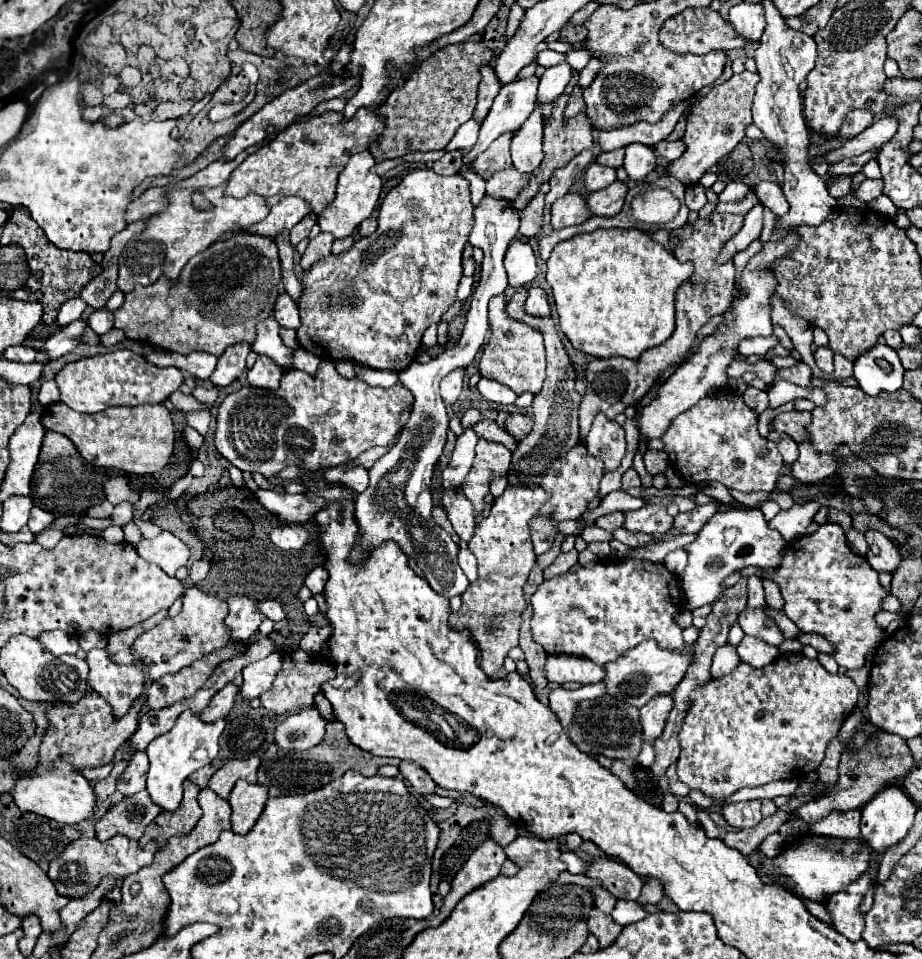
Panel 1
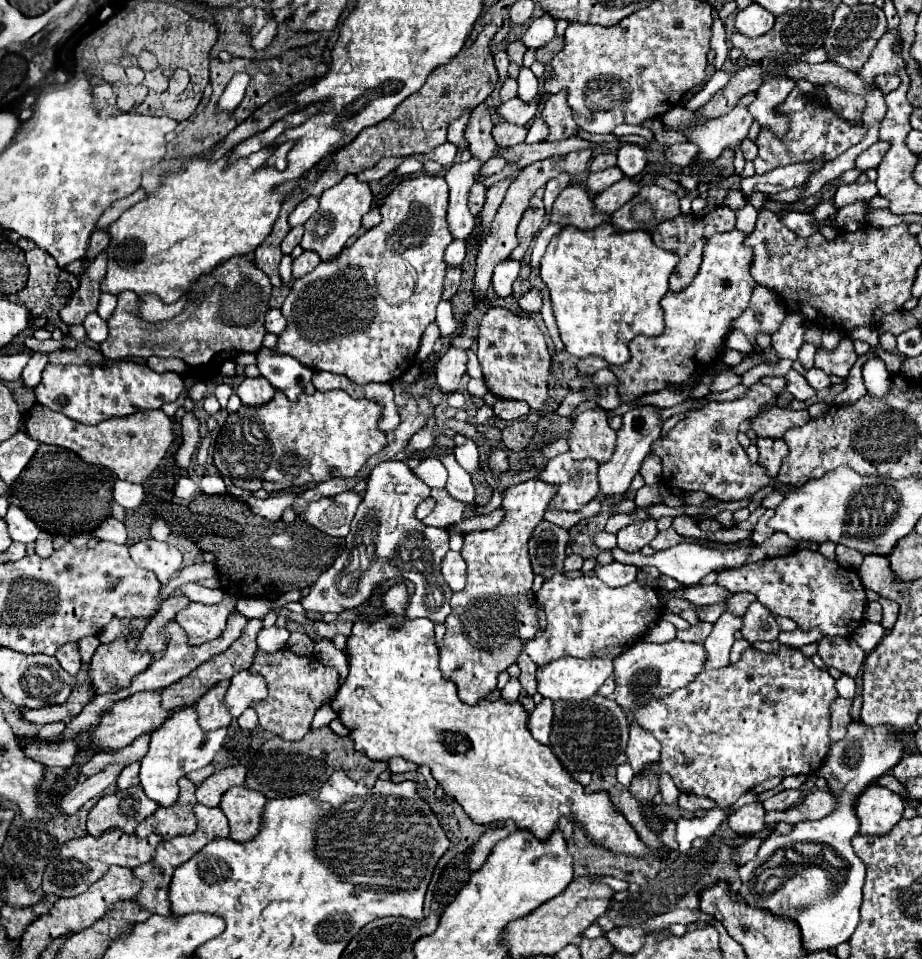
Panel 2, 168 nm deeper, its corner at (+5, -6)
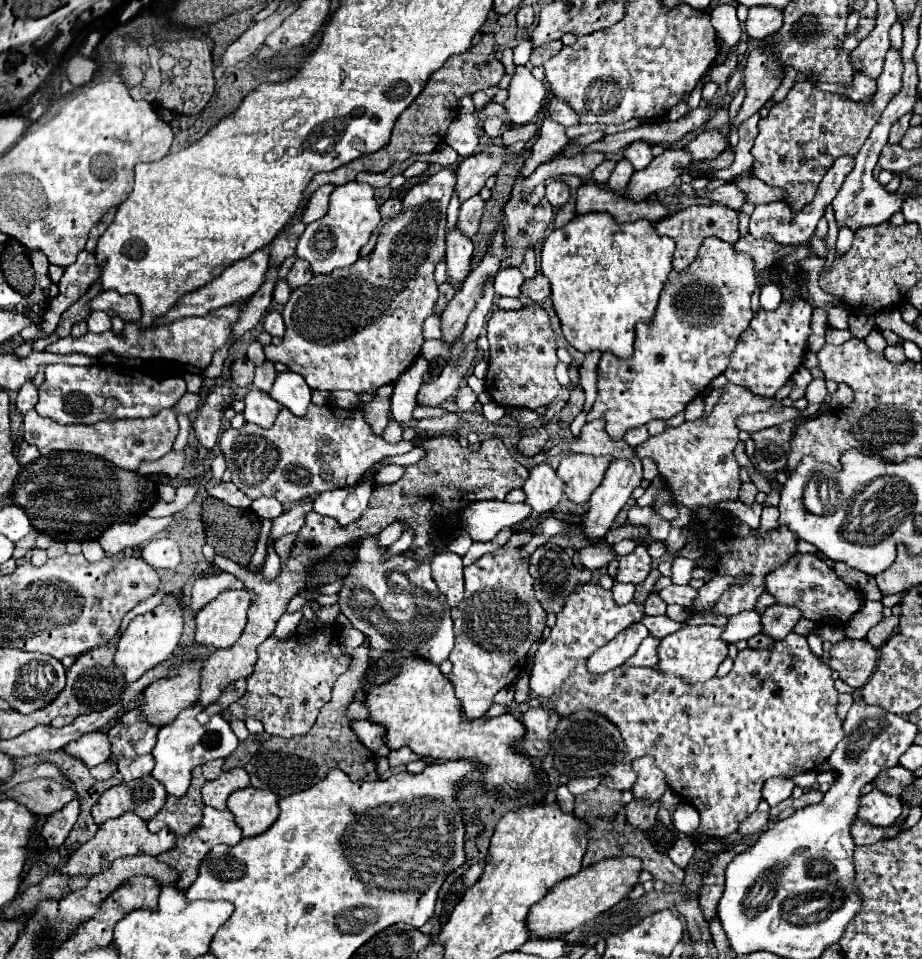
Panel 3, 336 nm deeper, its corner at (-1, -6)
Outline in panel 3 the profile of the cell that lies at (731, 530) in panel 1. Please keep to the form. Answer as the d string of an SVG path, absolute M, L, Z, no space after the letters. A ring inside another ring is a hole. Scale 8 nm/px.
M676 556L672 562L672 584L688 584L690 582L690 574L694 570L694 562L684 558L684 556Z

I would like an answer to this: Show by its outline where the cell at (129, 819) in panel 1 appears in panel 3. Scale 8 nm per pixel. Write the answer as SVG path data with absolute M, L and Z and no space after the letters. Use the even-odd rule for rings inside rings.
M148 774L102 792L100 800L92 808L92 818L96 824L104 824L106 820L118 818L124 812L136 812L144 820L150 820L162 808L164 800L164 786L158 780L154 780L152 774Z

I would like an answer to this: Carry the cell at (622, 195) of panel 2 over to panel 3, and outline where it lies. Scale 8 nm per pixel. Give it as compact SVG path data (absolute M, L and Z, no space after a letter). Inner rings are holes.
M668 148L656 156L644 170L634 172L624 196L630 200L644 200L654 192L670 188L676 178L688 168L690 154L684 148Z

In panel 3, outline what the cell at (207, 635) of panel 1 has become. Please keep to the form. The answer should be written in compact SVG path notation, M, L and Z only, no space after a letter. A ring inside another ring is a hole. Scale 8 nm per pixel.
M224 590L196 614L196 642L208 648L232 646L244 626L250 608L248 590Z

